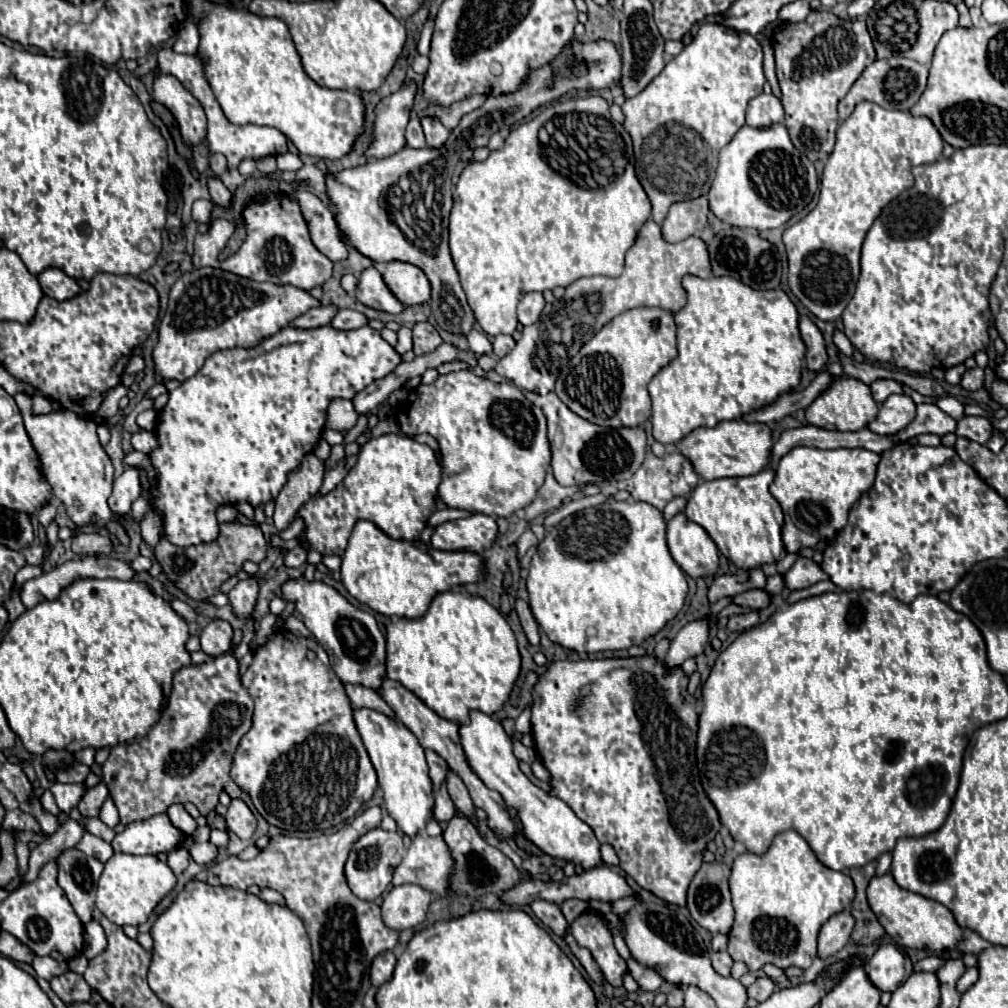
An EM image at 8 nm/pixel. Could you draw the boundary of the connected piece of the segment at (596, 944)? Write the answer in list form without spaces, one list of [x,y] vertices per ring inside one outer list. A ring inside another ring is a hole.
[[[586,909],[582,915],[578,915],[572,921],[572,935],[580,947],[586,947],[594,961],[600,965],[606,981],[612,987],[620,987],[624,975],[628,973],[626,961],[618,955],[614,947],[612,931],[608,929],[608,923],[602,915]]]

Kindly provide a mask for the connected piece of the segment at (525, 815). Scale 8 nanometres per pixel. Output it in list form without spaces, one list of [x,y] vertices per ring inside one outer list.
[[[480,711],[470,713],[470,723],[460,727],[460,741],[466,753],[466,759],[472,767],[472,771],[494,791],[502,795],[506,805],[510,809],[516,809],[518,819],[522,821],[524,835],[538,845],[544,853],[572,861],[580,865],[582,869],[596,867],[600,859],[600,841],[596,839],[594,831],[576,817],[576,813],[558,797],[550,795],[548,791],[542,791],[536,787],[518,767],[518,759],[512,753],[512,741],[506,735],[502,723],[494,721],[490,715],[484,715]]]

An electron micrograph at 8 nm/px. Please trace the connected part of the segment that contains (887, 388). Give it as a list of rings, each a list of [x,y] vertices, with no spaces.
[[[878,379],[870,385],[870,391],[872,391],[872,397],[876,403],[884,403],[886,397],[890,397],[894,393],[902,393],[902,387],[900,387],[900,383],[896,383],[892,379]]]

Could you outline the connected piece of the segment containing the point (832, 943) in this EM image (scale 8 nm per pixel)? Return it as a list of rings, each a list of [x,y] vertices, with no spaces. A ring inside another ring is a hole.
[[[842,911],[832,915],[820,929],[820,937],[818,937],[818,957],[826,959],[836,955],[848,941],[854,929],[854,917],[850,915],[850,911]]]

